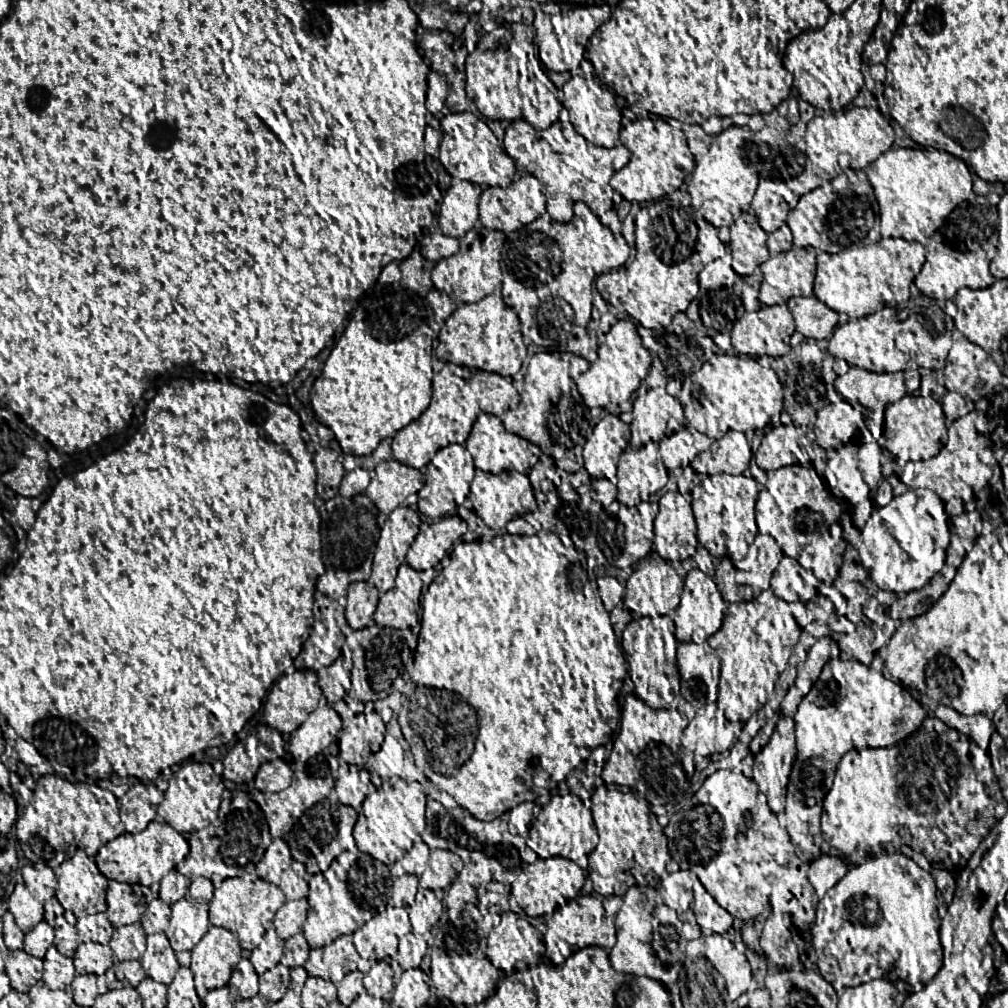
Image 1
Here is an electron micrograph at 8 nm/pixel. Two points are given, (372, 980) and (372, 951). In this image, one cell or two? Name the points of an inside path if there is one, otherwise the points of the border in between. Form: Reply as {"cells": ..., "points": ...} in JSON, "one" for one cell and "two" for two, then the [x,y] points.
{"cells":"two","points":[[363,983],[363,973],[369,971],[373,963],[385,961],[391,967],[393,989]]}

